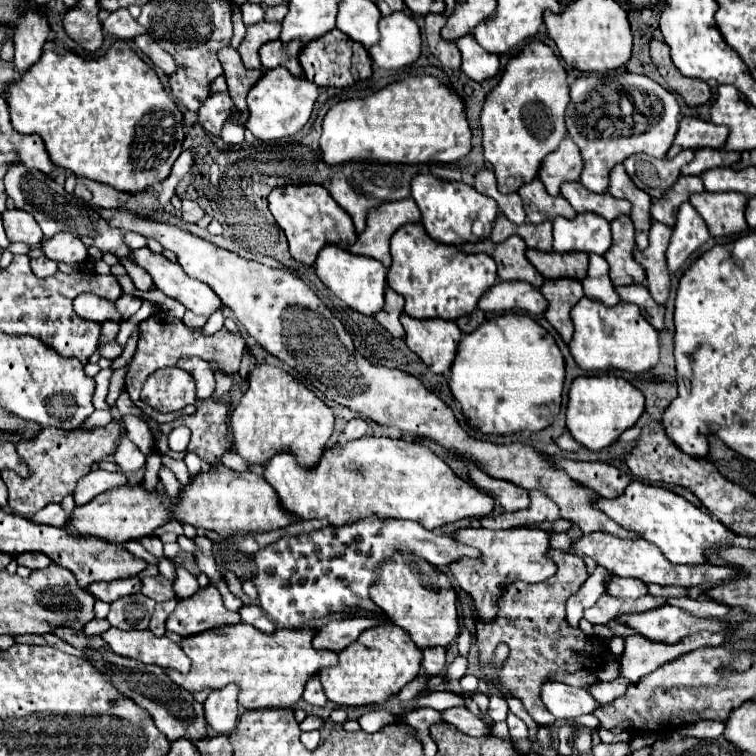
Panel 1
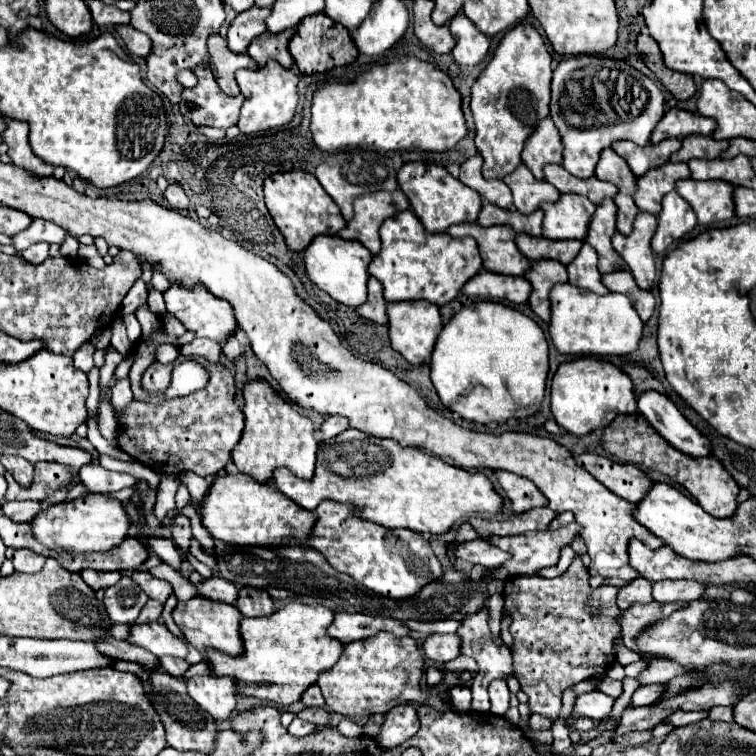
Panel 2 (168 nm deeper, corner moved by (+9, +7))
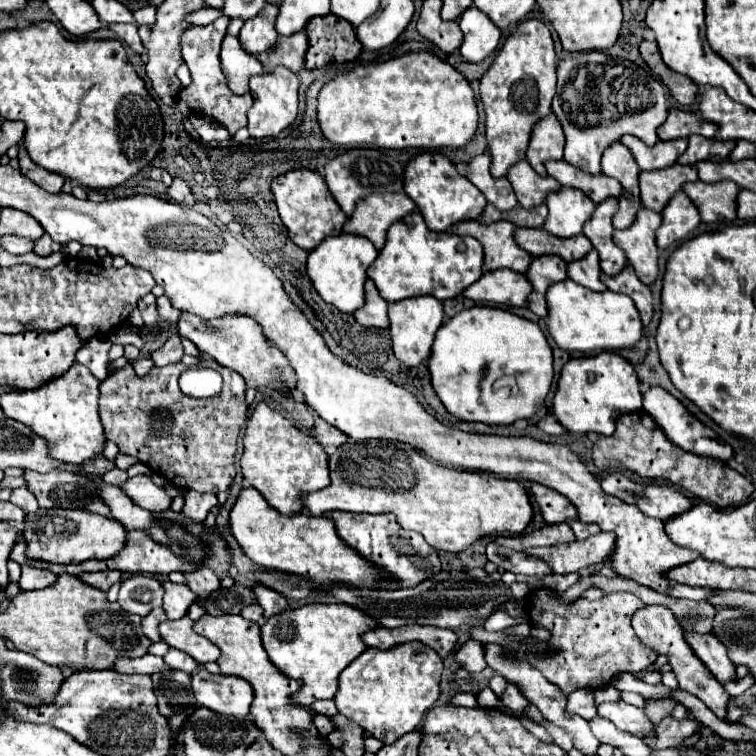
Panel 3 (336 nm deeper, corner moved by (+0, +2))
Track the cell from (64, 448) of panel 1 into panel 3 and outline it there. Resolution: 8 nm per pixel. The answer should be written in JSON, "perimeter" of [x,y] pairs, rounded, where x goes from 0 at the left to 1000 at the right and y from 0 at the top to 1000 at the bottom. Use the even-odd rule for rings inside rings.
{"perimeter":[[[28,644],[28,647],[17,647],[15,663],[17,663],[20,668],[25,668],[28,673],[33,673],[33,676],[49,676],[49,673],[52,673],[49,663],[44,660],[44,655],[41,655],[38,649],[33,649],[30,644]]]}

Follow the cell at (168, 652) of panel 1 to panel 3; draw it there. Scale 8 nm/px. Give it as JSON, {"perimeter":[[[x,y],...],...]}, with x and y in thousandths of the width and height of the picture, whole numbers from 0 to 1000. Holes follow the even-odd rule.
{"perimeter":[[[247,816],[234,819],[234,821],[218,821],[210,827],[213,845],[224,856],[253,866],[263,880],[284,874],[290,869],[290,858],[276,845],[261,840],[253,827],[255,827],[255,821]]]}

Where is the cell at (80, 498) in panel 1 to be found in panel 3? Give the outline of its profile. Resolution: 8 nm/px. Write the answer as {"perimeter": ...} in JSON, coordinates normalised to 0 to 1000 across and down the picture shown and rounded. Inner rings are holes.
{"perimeter":[[[179,628],[179,631],[171,631],[163,644],[160,644],[181,668],[208,679],[208,676],[216,676],[216,673],[224,673],[226,668],[226,657],[218,652],[216,644],[208,644],[200,631],[194,628]]]}

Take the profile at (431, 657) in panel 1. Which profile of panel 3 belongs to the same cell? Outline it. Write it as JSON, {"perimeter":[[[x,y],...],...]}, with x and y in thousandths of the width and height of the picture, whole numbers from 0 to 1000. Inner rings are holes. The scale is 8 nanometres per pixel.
{"perimeter":[[[620,845],[618,851],[612,851],[602,864],[599,872],[604,874],[607,882],[612,882],[620,890],[634,890],[644,882],[642,877],[642,861],[639,861],[639,851]]]}

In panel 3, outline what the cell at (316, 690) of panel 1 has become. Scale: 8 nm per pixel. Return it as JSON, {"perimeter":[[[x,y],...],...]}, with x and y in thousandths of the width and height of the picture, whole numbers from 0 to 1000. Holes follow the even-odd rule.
{"perimeter":[[[425,925],[425,927],[414,930],[414,933],[411,933],[411,938],[414,938],[417,943],[427,943],[427,946],[433,946],[433,948],[446,946],[446,935],[443,935],[440,925]]]}

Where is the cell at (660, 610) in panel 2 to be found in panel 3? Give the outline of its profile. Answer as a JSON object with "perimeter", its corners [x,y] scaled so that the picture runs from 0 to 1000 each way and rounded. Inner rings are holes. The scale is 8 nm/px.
{"perimeter":[[[903,835],[906,848],[911,848],[911,856],[917,856],[917,864],[943,888],[951,903],[970,901],[972,898],[972,880],[962,869],[962,856],[948,848],[943,840],[927,840],[922,835]]]}

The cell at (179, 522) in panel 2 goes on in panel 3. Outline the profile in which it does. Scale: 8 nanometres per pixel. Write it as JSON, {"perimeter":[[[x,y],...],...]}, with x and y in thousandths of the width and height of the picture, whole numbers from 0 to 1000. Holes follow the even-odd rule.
{"perimeter":[[[247,649],[245,652],[245,668],[242,668],[242,684],[247,684],[253,692],[266,692],[276,673],[287,668],[287,657],[282,652],[261,652],[261,649]]]}

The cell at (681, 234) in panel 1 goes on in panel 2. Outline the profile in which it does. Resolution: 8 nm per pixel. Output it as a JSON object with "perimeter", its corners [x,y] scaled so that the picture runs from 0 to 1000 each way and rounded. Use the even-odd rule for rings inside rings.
{"perimeter":[[[894,251],[884,254],[876,262],[876,278],[870,283],[870,302],[862,312],[862,331],[868,336],[881,333],[884,325],[894,323],[918,299],[921,299],[921,283],[915,272]]]}

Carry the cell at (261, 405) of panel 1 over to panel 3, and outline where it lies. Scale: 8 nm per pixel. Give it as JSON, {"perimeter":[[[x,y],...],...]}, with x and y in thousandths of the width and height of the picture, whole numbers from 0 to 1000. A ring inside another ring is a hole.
{"perimeter":[[[345,530],[329,552],[321,581],[321,602],[316,612],[324,636],[377,681],[388,681],[401,673],[396,660],[398,652],[411,652],[435,642],[433,599],[427,597],[427,591],[414,578],[388,565],[351,530]]]}

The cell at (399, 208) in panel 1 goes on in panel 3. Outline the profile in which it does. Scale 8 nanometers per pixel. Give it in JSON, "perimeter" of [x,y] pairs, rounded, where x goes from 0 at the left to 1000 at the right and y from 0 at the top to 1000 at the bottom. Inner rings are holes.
{"perimeter":[[[493,255],[472,269],[470,282],[454,298],[454,308],[478,311],[504,332],[512,316],[512,303],[546,279],[549,269],[536,255]]]}

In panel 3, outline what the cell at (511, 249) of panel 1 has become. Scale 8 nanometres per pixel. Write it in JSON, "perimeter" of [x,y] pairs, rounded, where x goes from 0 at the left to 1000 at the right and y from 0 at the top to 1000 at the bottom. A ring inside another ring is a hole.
{"perimeter":[[[610,292],[602,295],[597,306],[604,311],[623,311],[639,321],[644,358],[676,356],[694,361],[705,345],[705,340],[681,321],[681,300],[673,292],[657,292],[649,298],[639,298],[634,292]]]}

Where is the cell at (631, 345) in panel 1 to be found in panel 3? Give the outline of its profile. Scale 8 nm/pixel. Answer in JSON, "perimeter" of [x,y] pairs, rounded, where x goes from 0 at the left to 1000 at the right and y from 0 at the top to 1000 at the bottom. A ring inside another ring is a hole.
{"perimeter":[[[755,369],[734,374],[724,385],[726,401],[726,440],[734,454],[747,464],[790,467],[790,464],[819,464],[843,456],[851,446],[851,427],[837,406],[837,396],[829,390],[816,390],[811,385],[787,388]]]}

